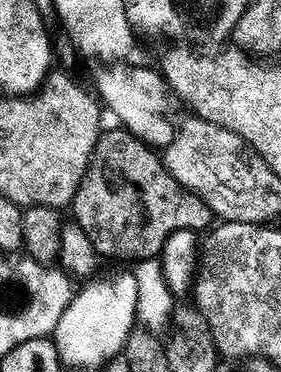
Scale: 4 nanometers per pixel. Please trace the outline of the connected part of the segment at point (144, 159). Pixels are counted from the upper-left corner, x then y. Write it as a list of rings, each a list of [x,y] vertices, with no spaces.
[[[107,130],[100,135],[73,205],[73,220],[85,230],[98,255],[103,258],[112,256],[115,260],[131,260],[130,262],[153,260],[162,257],[163,247],[177,231],[210,229],[213,213],[208,204],[196,192],[179,185],[177,178],[169,174],[158,151],[152,150],[131,132],[118,131]]]

